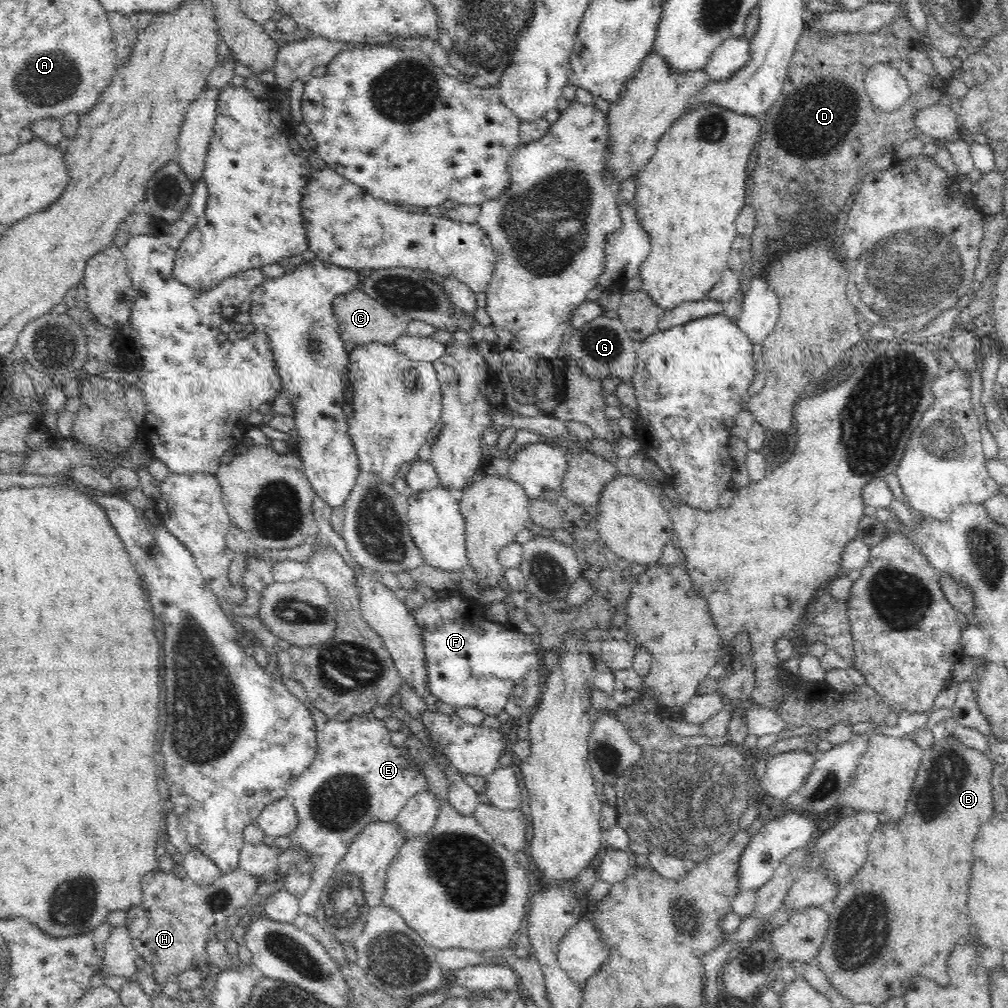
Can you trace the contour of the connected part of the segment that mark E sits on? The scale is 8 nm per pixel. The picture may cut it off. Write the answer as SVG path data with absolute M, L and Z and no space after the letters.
M282 676L280 681L307 706L314 717L317 732L318 750L313 763L298 778L291 780L287 788L287 795L293 800L298 815L298 826L288 837L292 846L302 848L305 856L314 863L311 885L299 896L299 909L304 914L315 916L323 888L347 853L353 838L367 824L395 820L408 800L418 792L428 791L428 779L411 758L410 751L404 745L398 747L392 743L390 730L384 725L384 719L376 717L374 713L352 716L346 721L332 719L313 705L301 682L287 676Z

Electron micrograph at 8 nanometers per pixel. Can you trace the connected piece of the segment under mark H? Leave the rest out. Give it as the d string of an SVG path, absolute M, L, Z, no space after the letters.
M238 869L226 872L206 886L198 886L190 877L182 879L171 871L163 872L153 870L144 876L142 882L142 904L130 907L127 911L126 926L138 956L152 964L156 972L164 975L179 975L188 968L192 968L203 975L203 979L210 972L209 956L206 946L212 941L222 939L226 929L226 919L232 916L238 908L247 906L252 900L257 888L259 878L249 875L245 870Z

